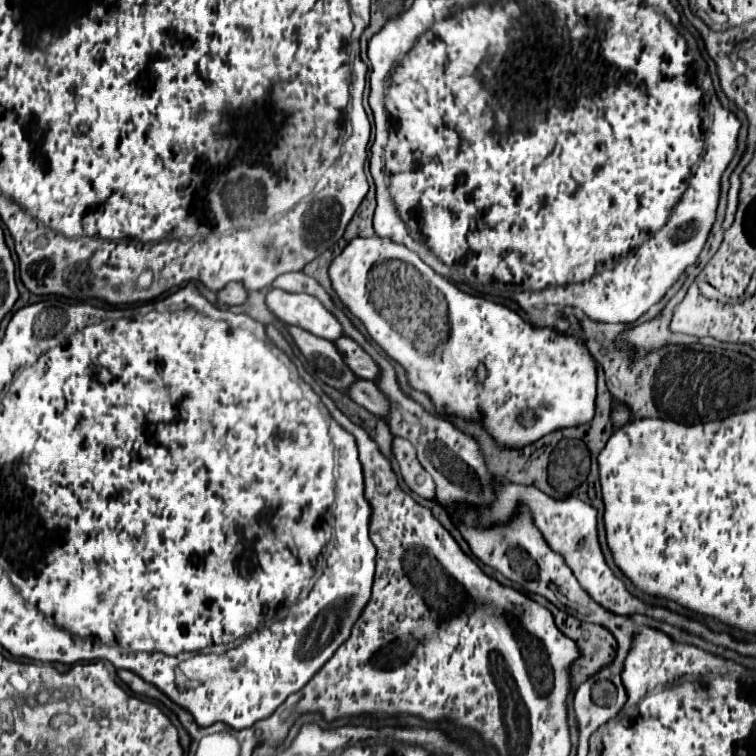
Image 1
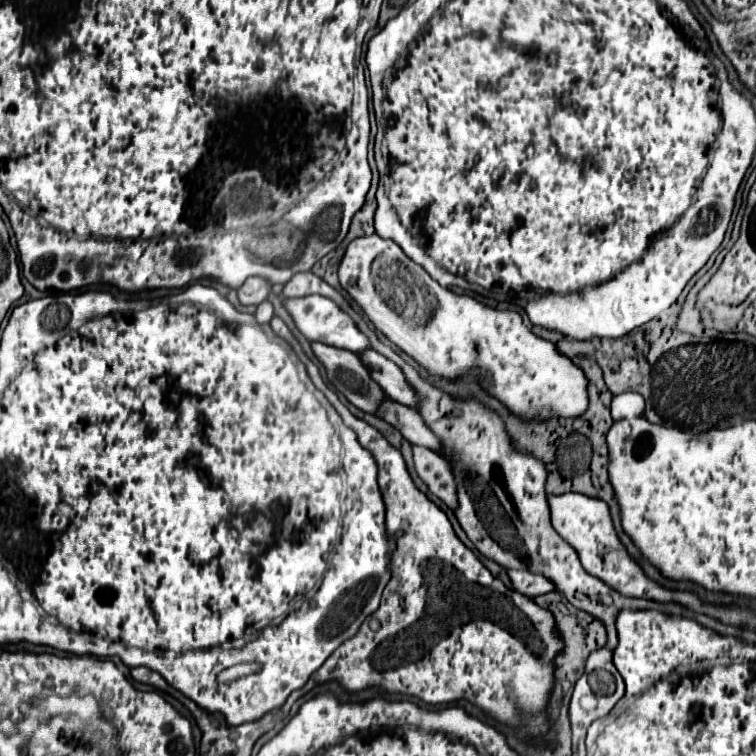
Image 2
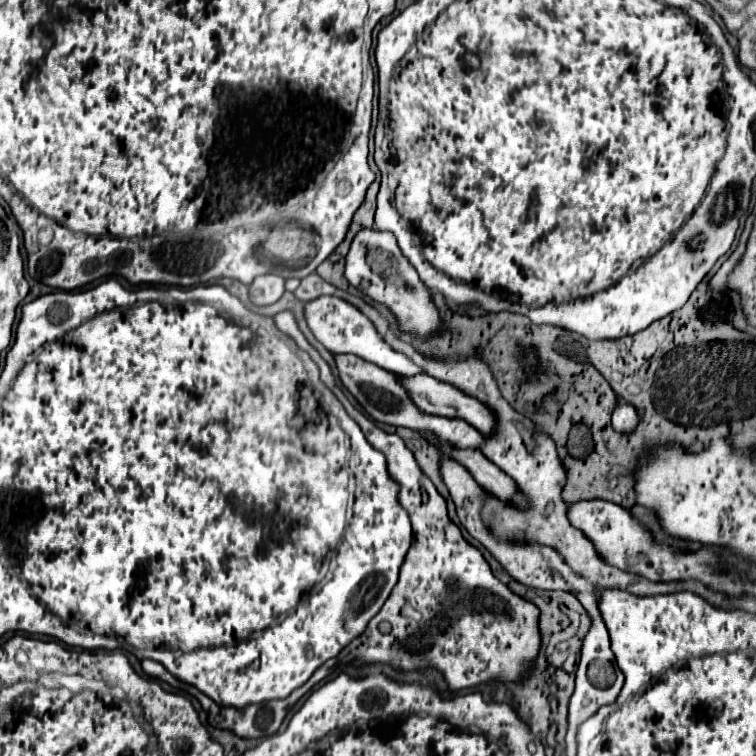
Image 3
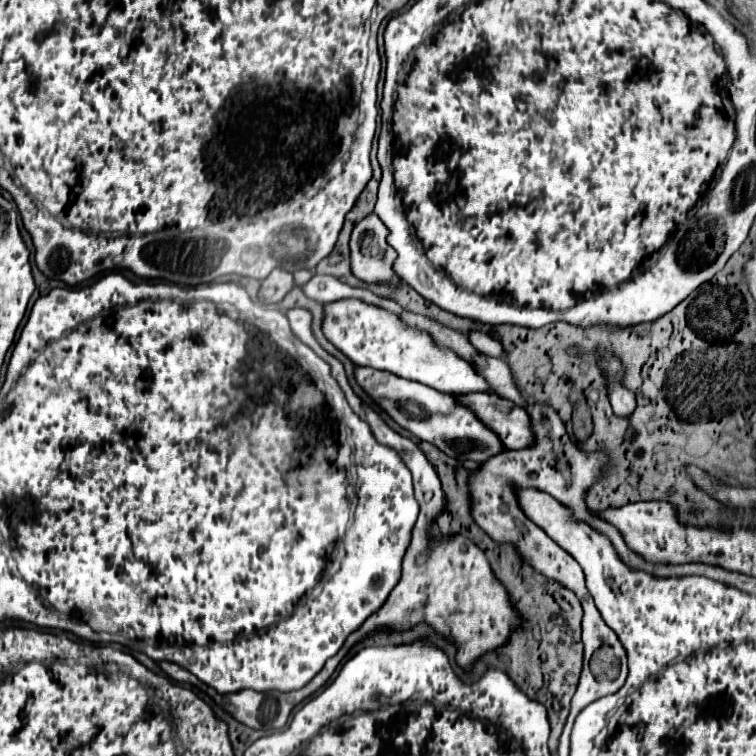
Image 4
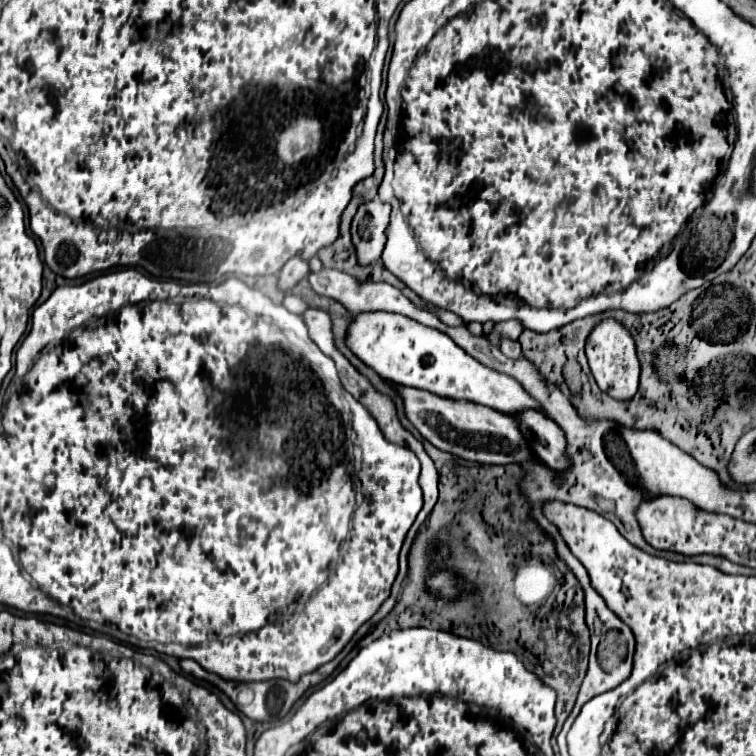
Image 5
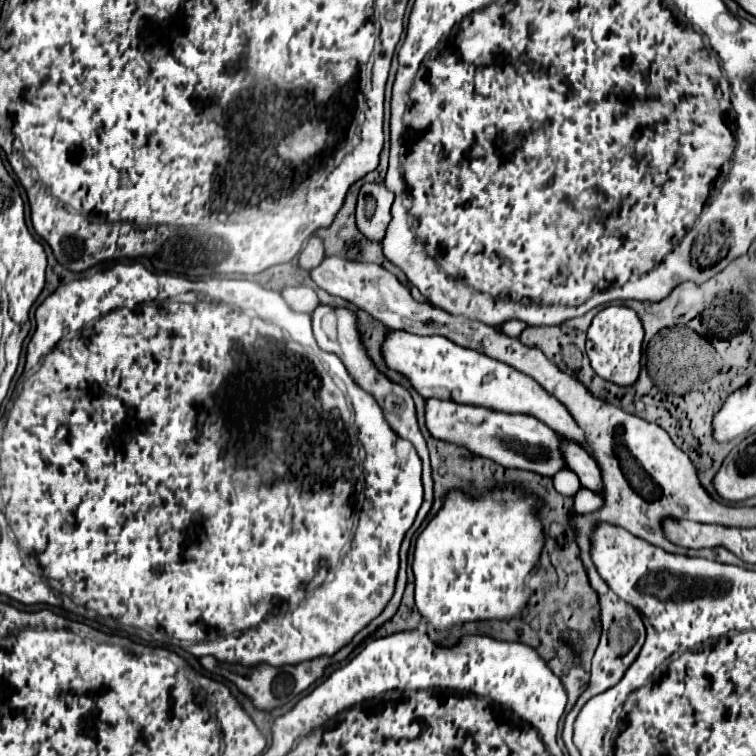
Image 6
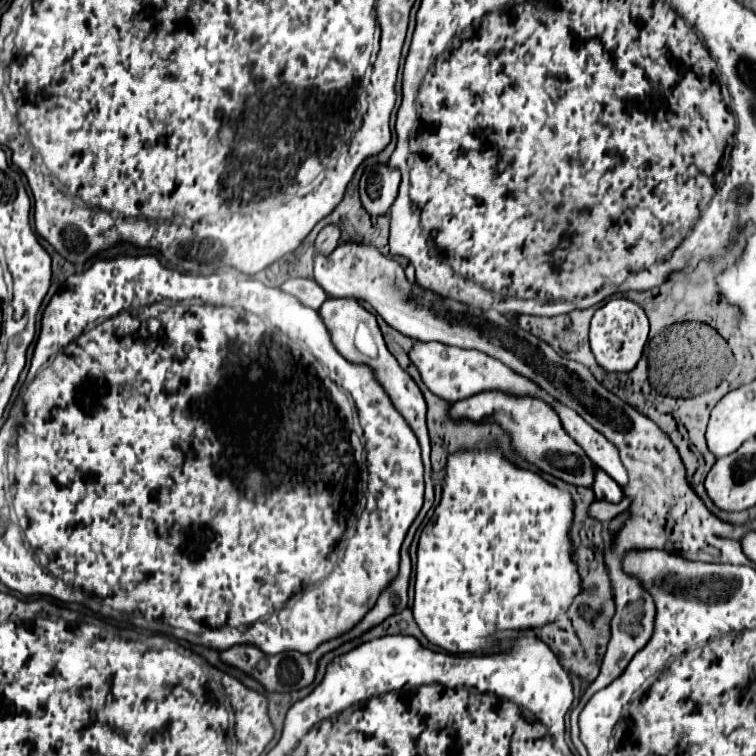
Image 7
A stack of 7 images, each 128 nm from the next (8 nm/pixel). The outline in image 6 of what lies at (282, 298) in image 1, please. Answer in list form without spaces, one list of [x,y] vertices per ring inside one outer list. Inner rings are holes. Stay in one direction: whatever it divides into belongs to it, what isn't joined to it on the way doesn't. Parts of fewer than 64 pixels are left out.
[[[388,330],[382,340],[382,358],[386,366],[402,374],[422,398],[478,404],[492,410],[504,410],[508,414],[530,414],[560,436],[570,436],[570,440],[578,440],[578,444],[586,446],[584,432],[576,428],[576,422],[568,416],[568,410],[556,398],[548,396],[536,380],[516,372],[504,362],[482,356],[476,350],[464,350],[446,336],[418,336],[404,330]]]

